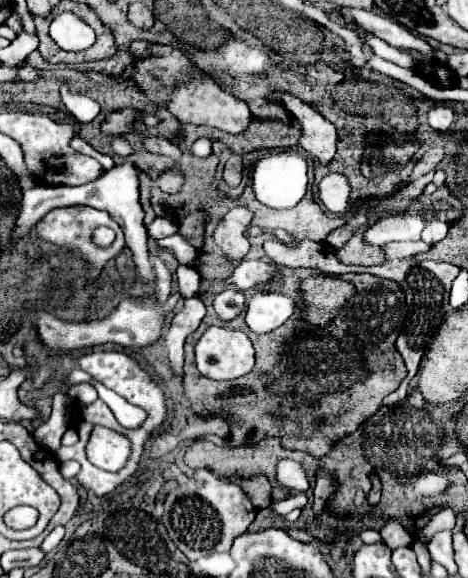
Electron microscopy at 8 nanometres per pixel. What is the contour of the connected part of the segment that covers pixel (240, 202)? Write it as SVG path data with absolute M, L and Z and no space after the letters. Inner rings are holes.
M247 188L245 194L241 194L237 198L237 206L251 208L255 212L253 222L261 222L263 228L283 228L289 234L293 234L295 240L309 238L315 242L323 242L327 238L327 234L331 234L333 230L343 226L345 220L341 216L339 218L327 216L321 210L321 206L313 200L311 190L307 190L305 196L291 210L271 210L269 206L259 204L253 190ZM305 196L309 196L309 198L305 198Z

